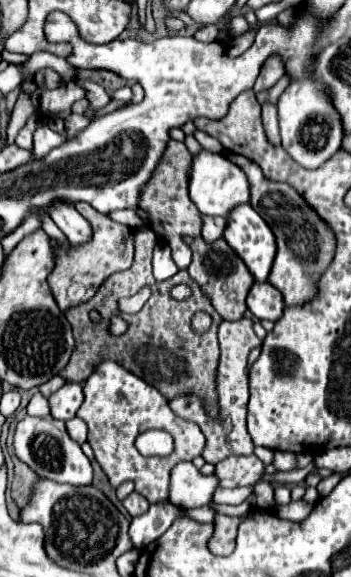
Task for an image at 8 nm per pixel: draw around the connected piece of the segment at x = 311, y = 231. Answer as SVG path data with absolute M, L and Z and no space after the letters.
M228 154L228 158L236 166L240 166L248 176L250 204L266 220L266 224L276 236L276 256L272 262L268 282L282 292L286 306L308 302L310 298L316 296L314 280L318 280L322 270L328 268L328 262L332 262L332 254L334 254L332 230L328 230L328 226L316 216L316 212L288 184L280 184L264 178L260 166L256 166L248 158L242 158L240 154Z

